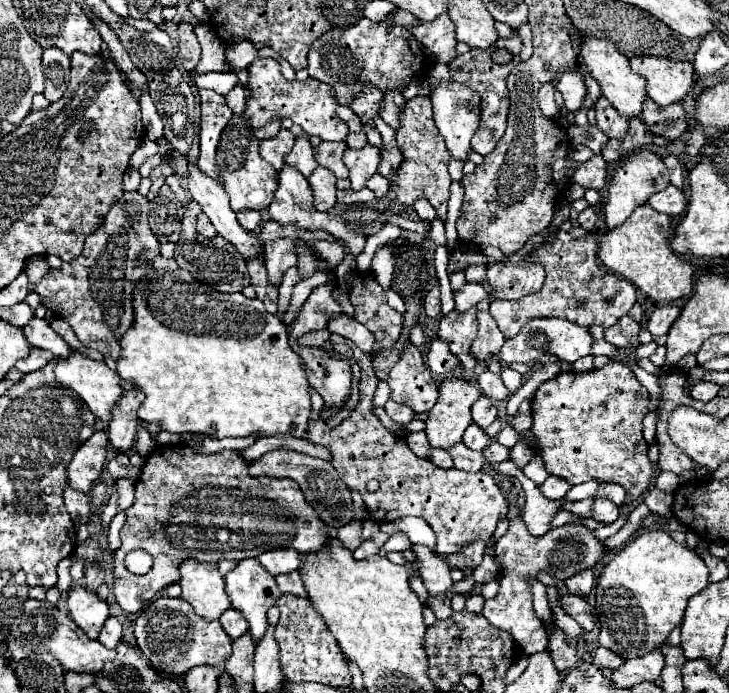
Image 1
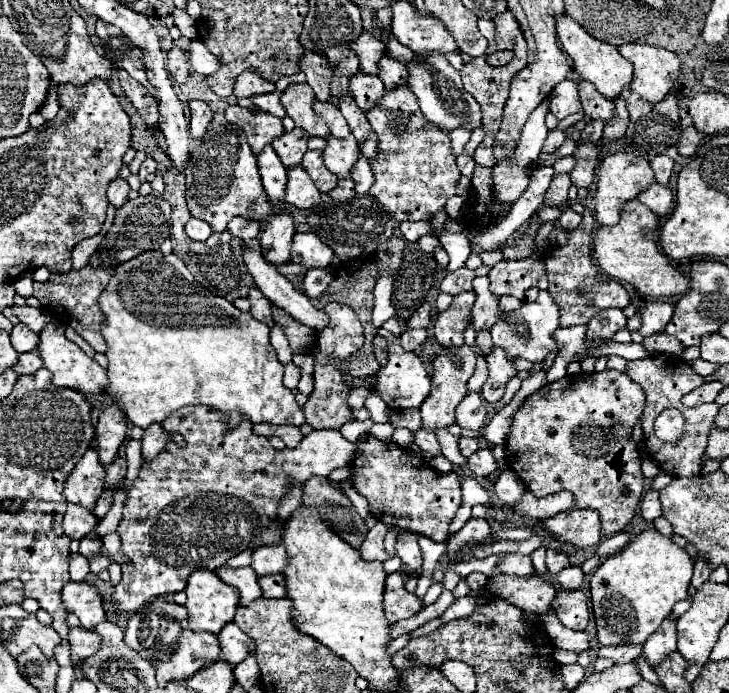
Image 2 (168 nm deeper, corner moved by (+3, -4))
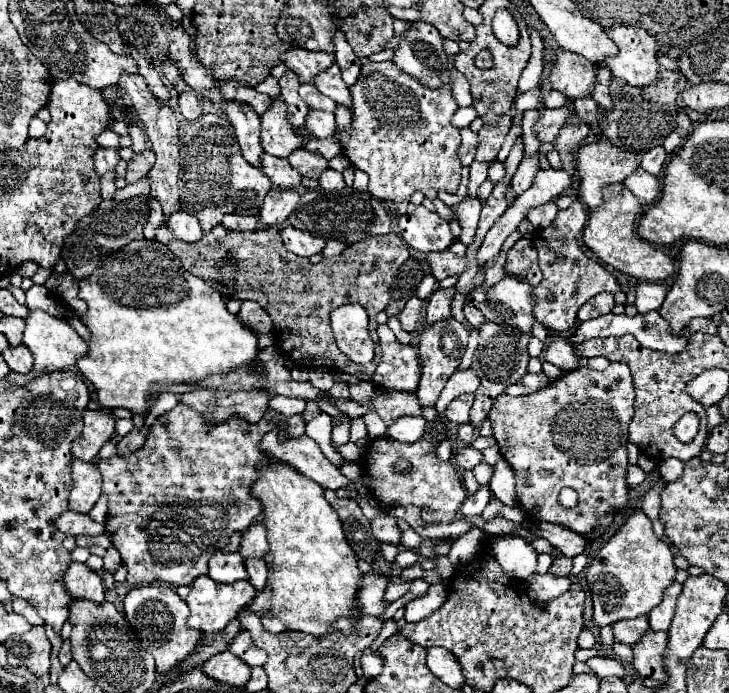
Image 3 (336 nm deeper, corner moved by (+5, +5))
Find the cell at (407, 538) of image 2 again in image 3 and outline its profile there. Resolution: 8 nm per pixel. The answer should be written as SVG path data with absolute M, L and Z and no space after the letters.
M389 513L377 515L375 519L371 519L371 529L373 529L373 535L379 541L385 541L385 543L391 543L391 545L399 545L401 531L399 531L397 519L393 515L389 515Z

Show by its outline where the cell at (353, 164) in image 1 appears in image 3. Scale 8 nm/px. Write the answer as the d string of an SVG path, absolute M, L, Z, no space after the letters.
M309 109L307 117L305 117L305 127L311 131L313 137L317 139L327 139L333 137L335 133L335 115L329 111L317 111L317 109Z

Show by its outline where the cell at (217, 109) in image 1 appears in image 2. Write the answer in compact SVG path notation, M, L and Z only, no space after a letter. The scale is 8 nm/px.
M191 100L189 102L189 108L191 108L191 122L189 122L189 132L193 138L199 138L207 132L211 120L213 120L213 112L211 108L201 102L201 100Z

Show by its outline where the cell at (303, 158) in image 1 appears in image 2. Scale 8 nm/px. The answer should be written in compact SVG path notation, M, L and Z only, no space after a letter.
M295 128L295 130L279 136L279 140L275 140L275 144L271 144L271 146L279 154L281 162L287 168L293 168L293 166L301 164L301 158L307 152L307 134L301 128Z

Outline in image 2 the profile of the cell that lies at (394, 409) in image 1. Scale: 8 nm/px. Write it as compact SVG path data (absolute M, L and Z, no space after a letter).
M375 392L367 398L365 408L371 412L371 420L375 420L375 422L389 422L391 410L387 408L387 404Z

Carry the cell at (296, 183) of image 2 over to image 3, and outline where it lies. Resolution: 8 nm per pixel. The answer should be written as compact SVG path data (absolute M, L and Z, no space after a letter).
M263 153L261 165L263 165L265 175L271 179L271 183L275 187L295 189L301 185L301 175L297 175L297 171L293 171L293 167L289 167L287 159L279 159L279 157L273 157L269 153Z

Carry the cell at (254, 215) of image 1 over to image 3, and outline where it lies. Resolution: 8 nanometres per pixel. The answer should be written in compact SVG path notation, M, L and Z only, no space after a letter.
M225 215L221 223L223 223L227 229L235 229L235 231L253 231L253 229L257 229L257 221L255 221L255 217Z

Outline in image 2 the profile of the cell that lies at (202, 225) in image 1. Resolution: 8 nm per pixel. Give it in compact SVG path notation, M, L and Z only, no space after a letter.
M189 218L189 222L185 224L185 232L191 240L207 240L213 234L213 228L199 218Z

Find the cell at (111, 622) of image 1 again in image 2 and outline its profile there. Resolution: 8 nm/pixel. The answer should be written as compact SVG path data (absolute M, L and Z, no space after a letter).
M71 628L69 630L69 644L73 652L73 664L77 664L83 658L89 658L101 648L101 636L95 632L87 632L83 628Z

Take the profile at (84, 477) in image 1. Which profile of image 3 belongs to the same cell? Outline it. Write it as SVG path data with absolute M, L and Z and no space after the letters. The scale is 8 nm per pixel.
M73 459L73 491L69 495L69 509L75 513L89 513L101 497L101 473L95 463Z

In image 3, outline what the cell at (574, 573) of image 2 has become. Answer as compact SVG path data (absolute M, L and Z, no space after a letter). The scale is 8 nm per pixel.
M559 557L559 559L553 559L553 565L549 567L549 575L555 575L555 577L567 577L571 573L571 559L569 557Z

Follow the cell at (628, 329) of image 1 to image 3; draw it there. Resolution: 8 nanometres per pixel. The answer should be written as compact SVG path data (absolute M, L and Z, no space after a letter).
M599 293L599 295L591 297L583 307L579 307L577 317L581 321L587 321L587 319L595 319L595 317L607 315L607 313L611 313L613 305L615 305L615 301L613 301L611 293Z

